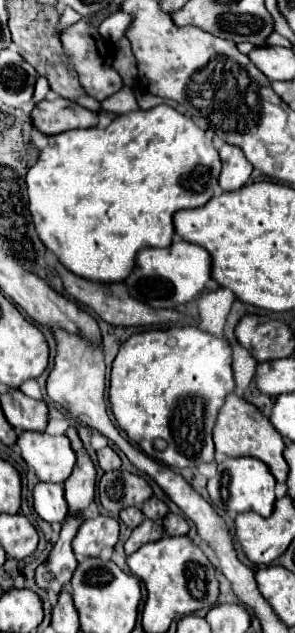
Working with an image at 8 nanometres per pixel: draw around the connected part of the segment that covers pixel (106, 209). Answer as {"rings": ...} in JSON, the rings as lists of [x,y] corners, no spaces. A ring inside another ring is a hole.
{"rings":[[[158,105],[144,113],[146,115],[134,115],[134,113],[120,115],[106,129],[92,127],[92,129],[76,129],[58,135],[50,135],[48,145],[44,149],[40,149],[40,157],[38,157],[36,165],[26,175],[30,213],[32,213],[40,241],[46,247],[50,247],[50,251],[60,259],[60,263],[68,271],[72,271],[80,277],[86,277],[92,281],[124,281],[124,277],[130,275],[130,269],[134,267],[134,257],[140,249],[168,247],[172,243],[172,235],[174,235],[172,215],[180,209],[194,209],[194,207],[206,205],[214,195],[214,187],[218,187],[218,175],[220,175],[220,167],[222,167],[220,157],[218,157],[218,151],[212,149],[212,139],[208,139],[200,127],[190,117],[178,113],[176,109],[172,109],[168,105]]]}

